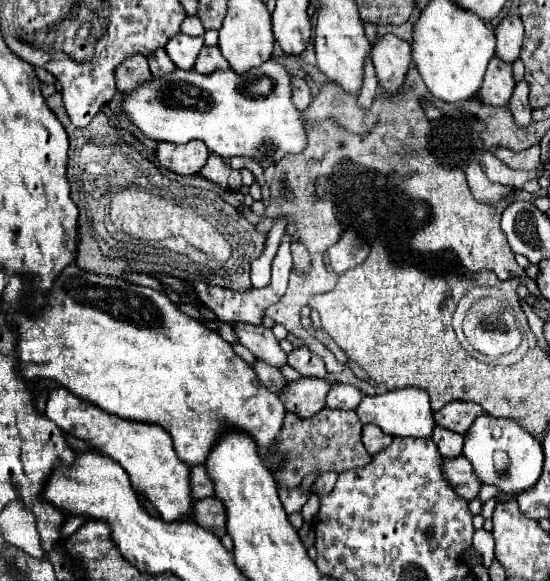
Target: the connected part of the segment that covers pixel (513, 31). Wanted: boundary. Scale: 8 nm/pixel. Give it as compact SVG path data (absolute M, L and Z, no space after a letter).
M505 16L501 20L501 24L495 28L495 38L497 38L497 48L495 48L495 56L505 60L505 62L513 62L519 56L521 50L521 42L523 42L523 24L519 16Z

